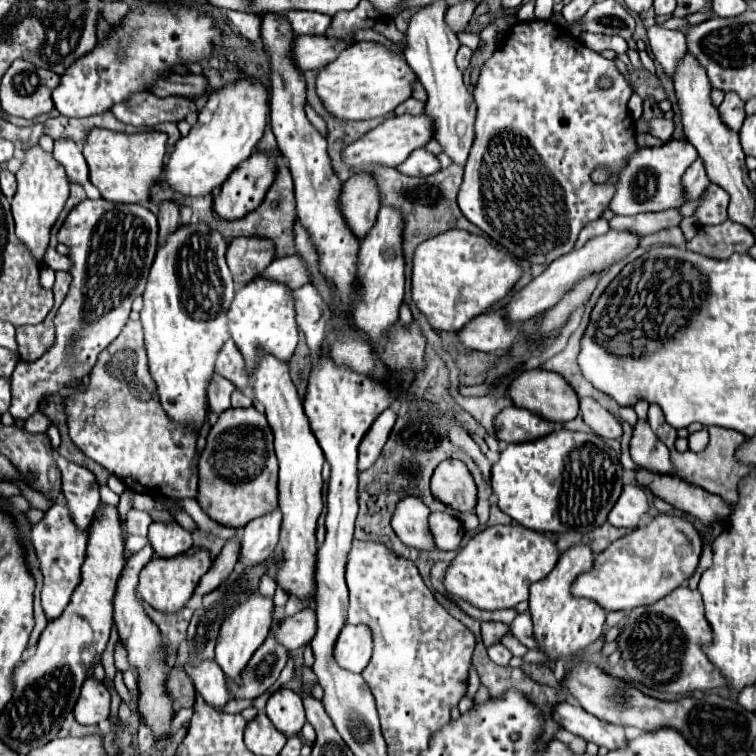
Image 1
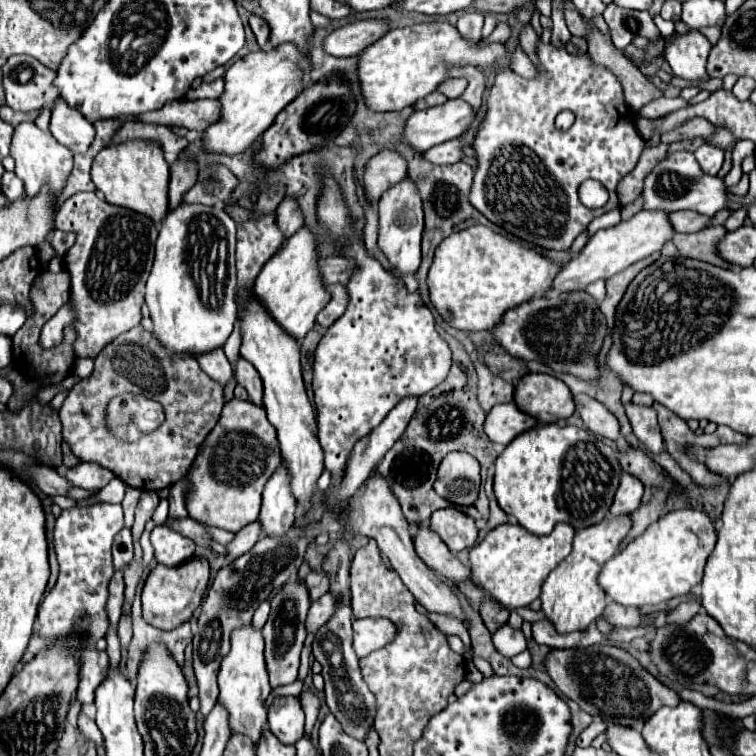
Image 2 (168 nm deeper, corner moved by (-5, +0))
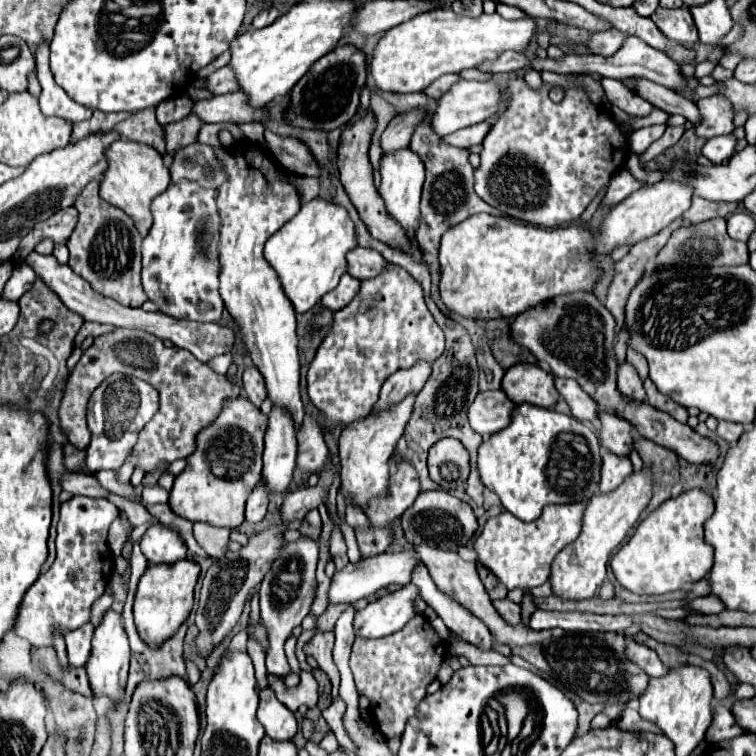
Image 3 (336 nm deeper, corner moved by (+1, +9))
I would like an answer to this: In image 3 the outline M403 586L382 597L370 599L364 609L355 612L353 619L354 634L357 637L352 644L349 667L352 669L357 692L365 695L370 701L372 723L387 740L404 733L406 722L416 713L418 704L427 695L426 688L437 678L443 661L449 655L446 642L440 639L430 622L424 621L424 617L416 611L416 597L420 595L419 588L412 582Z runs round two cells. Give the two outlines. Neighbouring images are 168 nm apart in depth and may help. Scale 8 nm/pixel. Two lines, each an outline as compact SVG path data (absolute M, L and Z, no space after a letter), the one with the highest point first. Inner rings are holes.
M412 582L403 586L382 597L370 599L364 609L356 611L354 634L362 638L387 637L403 629L414 616L419 616L416 611L419 588Z
M420 615L414 616L403 629L387 637L355 638L349 659L354 683L357 692L369 699L372 723L387 740L404 733L406 722L416 713L418 704L427 695L426 688L437 678L448 655L446 642Z

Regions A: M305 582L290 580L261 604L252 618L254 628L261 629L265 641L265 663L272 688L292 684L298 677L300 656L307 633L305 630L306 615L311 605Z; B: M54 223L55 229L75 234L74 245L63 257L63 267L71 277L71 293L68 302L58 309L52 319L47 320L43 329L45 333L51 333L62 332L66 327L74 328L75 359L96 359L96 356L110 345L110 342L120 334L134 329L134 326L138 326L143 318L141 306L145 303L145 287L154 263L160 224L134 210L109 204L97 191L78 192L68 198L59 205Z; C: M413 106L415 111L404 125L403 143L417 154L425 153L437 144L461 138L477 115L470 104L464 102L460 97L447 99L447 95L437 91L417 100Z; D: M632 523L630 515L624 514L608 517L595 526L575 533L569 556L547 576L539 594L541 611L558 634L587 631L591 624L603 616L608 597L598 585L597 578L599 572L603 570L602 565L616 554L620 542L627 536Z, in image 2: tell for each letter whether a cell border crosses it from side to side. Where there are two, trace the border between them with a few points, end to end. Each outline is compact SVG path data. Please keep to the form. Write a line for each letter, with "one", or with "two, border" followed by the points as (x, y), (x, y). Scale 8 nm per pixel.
A: two, border (270, 598), (268, 617), (260, 628)
B: one
C: two, border (447, 99), (437, 105), (415, 111)
D: one

